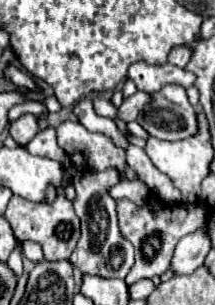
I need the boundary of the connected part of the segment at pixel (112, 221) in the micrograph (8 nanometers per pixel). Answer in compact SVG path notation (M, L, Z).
M109 167L105 171L81 171L73 177L75 185L75 199L73 207L77 217L81 219L81 239L77 243L77 249L71 255L71 263L85 275L97 275L103 279L125 279L129 269L133 267L133 247L123 239L119 225L117 225L117 203L109 195L109 189L121 181L121 173L115 167Z

